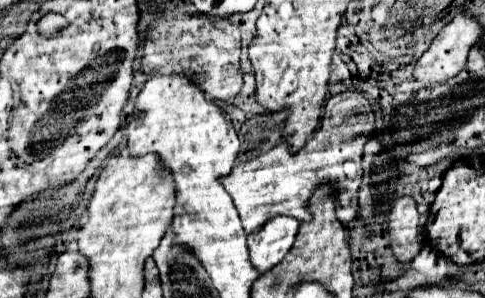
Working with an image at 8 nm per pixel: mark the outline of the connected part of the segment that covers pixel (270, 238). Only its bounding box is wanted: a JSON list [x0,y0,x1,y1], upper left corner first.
[247,217,299,275]

